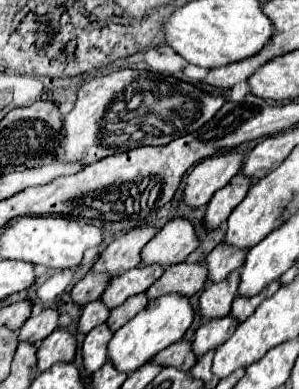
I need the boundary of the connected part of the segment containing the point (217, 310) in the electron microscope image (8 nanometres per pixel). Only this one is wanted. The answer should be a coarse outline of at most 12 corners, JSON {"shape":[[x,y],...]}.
{"shape":[[234,270],[210,284],[200,296],[204,320],[230,312],[240,284]]}

